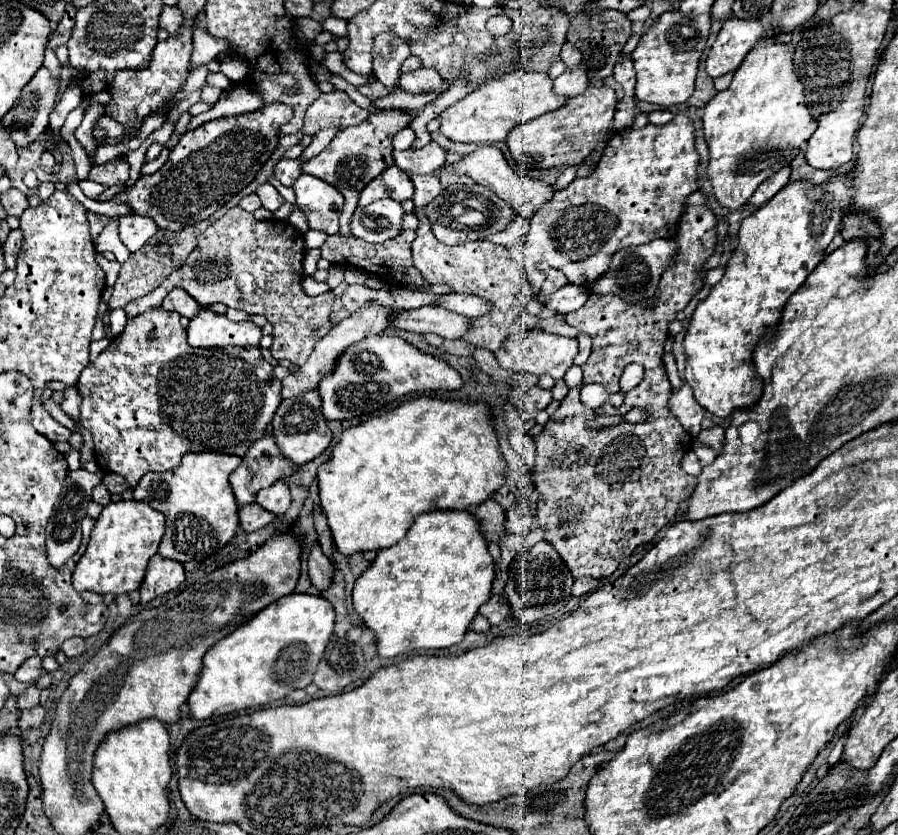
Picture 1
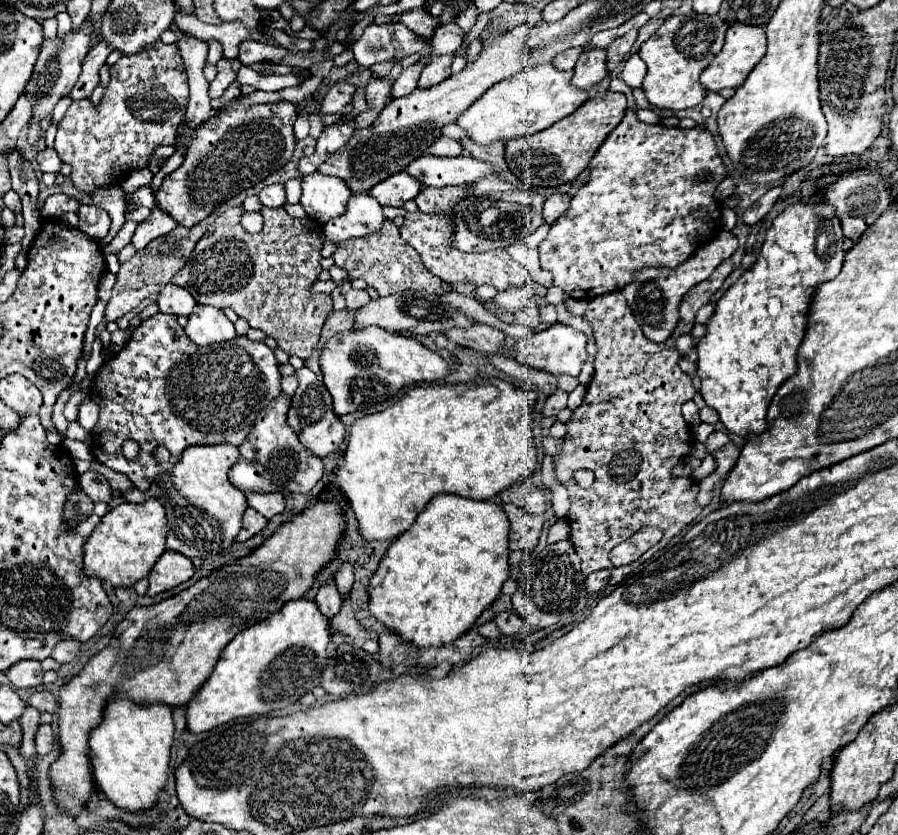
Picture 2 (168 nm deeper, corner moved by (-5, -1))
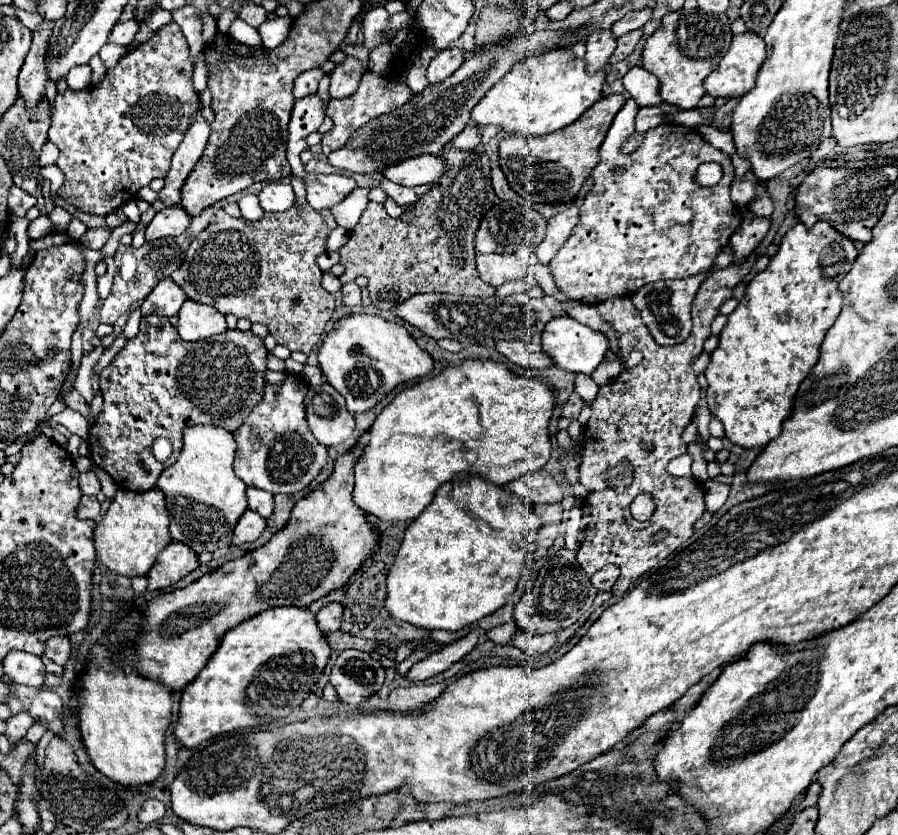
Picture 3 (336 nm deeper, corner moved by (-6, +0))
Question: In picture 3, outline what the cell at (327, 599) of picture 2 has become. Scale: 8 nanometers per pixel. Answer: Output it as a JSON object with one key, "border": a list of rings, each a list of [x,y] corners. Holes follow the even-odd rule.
{"border":[[[327,603],[317,613],[317,623],[321,631],[337,631],[341,625],[341,613],[343,613],[343,607],[339,607],[339,603]]]}

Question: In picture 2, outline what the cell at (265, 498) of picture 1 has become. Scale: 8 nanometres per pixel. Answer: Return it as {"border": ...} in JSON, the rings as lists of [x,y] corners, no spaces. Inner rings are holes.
{"border":[[[250,492],[248,496],[248,506],[252,506],[256,512],[260,512],[264,518],[274,518],[276,514],[284,512],[284,496],[278,494],[256,494]]]}

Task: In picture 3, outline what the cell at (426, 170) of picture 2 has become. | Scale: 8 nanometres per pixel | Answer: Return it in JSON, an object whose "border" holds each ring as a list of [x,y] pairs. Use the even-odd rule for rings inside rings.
{"border":[[[419,155],[415,159],[401,161],[383,171],[383,177],[393,183],[415,187],[415,185],[433,185],[443,175],[443,159],[439,155]]]}

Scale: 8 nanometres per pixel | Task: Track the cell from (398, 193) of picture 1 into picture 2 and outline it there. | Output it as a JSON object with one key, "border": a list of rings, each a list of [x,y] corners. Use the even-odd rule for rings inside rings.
{"border":[[[406,172],[392,174],[378,186],[370,190],[370,196],[374,196],[382,206],[394,206],[402,208],[406,200],[414,200],[416,194],[420,192],[422,184],[414,178],[410,178]]]}

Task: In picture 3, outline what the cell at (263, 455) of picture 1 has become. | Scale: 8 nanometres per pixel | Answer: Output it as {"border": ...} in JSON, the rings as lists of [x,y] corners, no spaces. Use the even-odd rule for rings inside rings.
{"border":[[[287,377],[287,381],[281,385],[267,385],[263,401],[233,433],[237,441],[235,473],[245,485],[269,491],[273,495],[291,495],[307,489],[325,467],[327,449],[317,443],[305,421],[305,393],[307,385],[299,377]]]}

